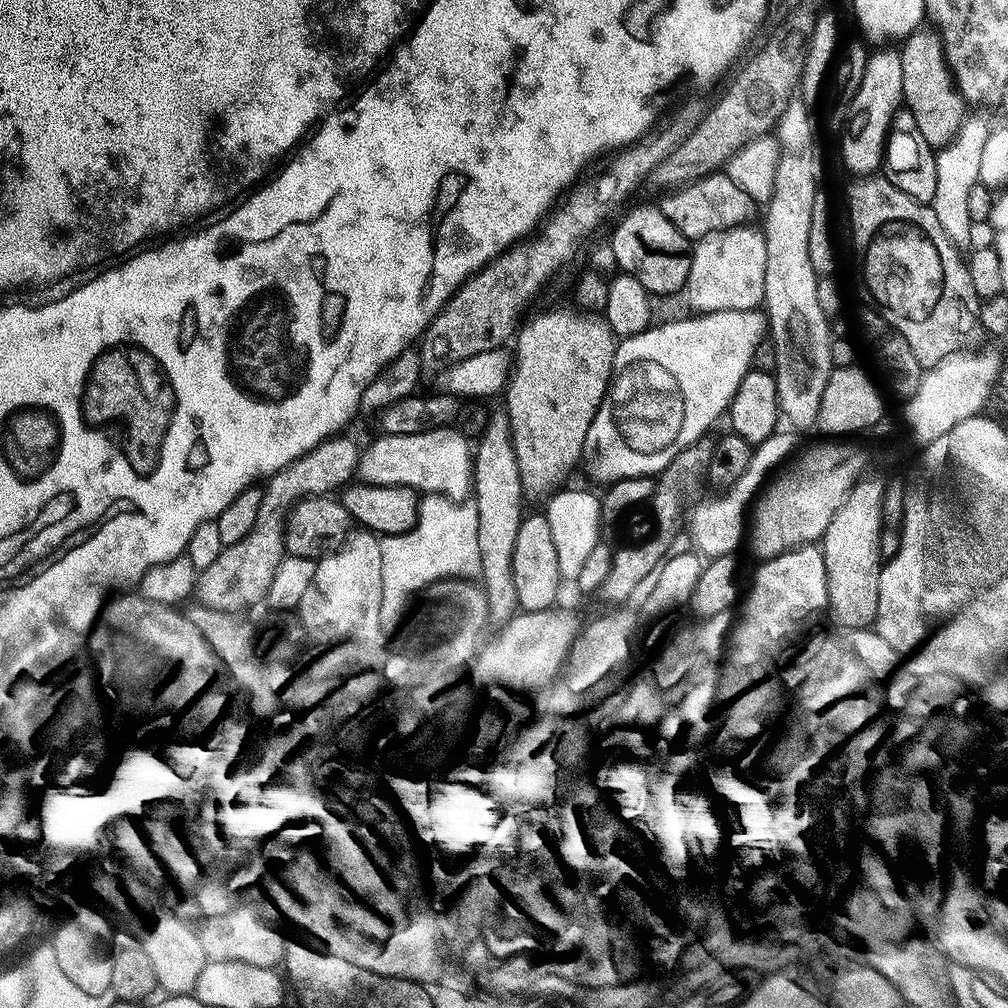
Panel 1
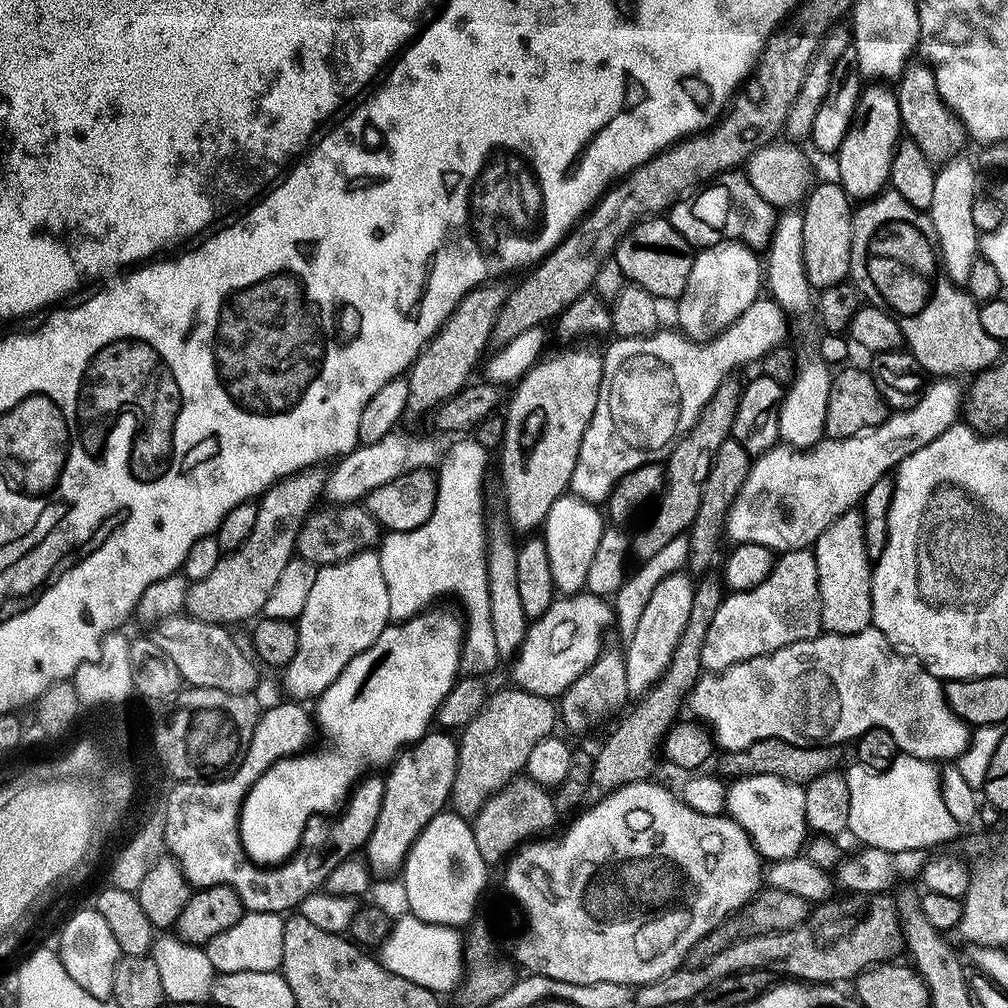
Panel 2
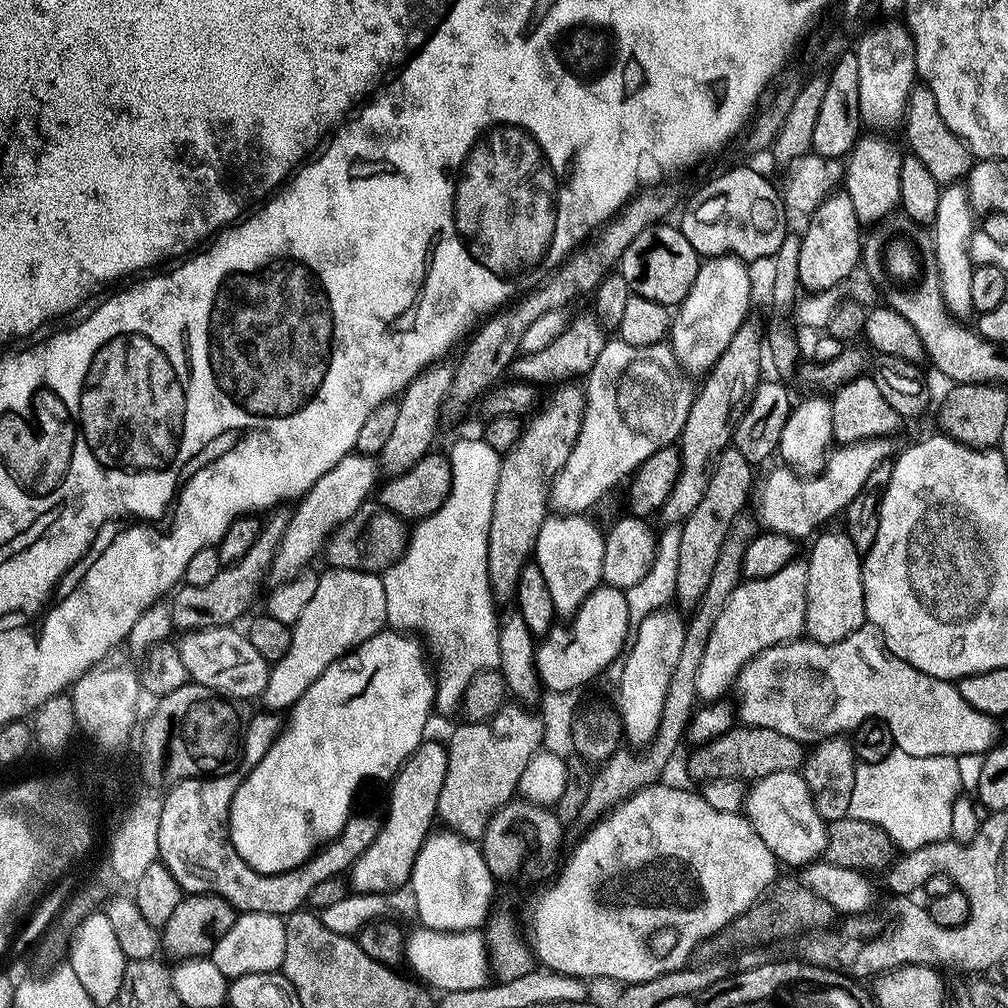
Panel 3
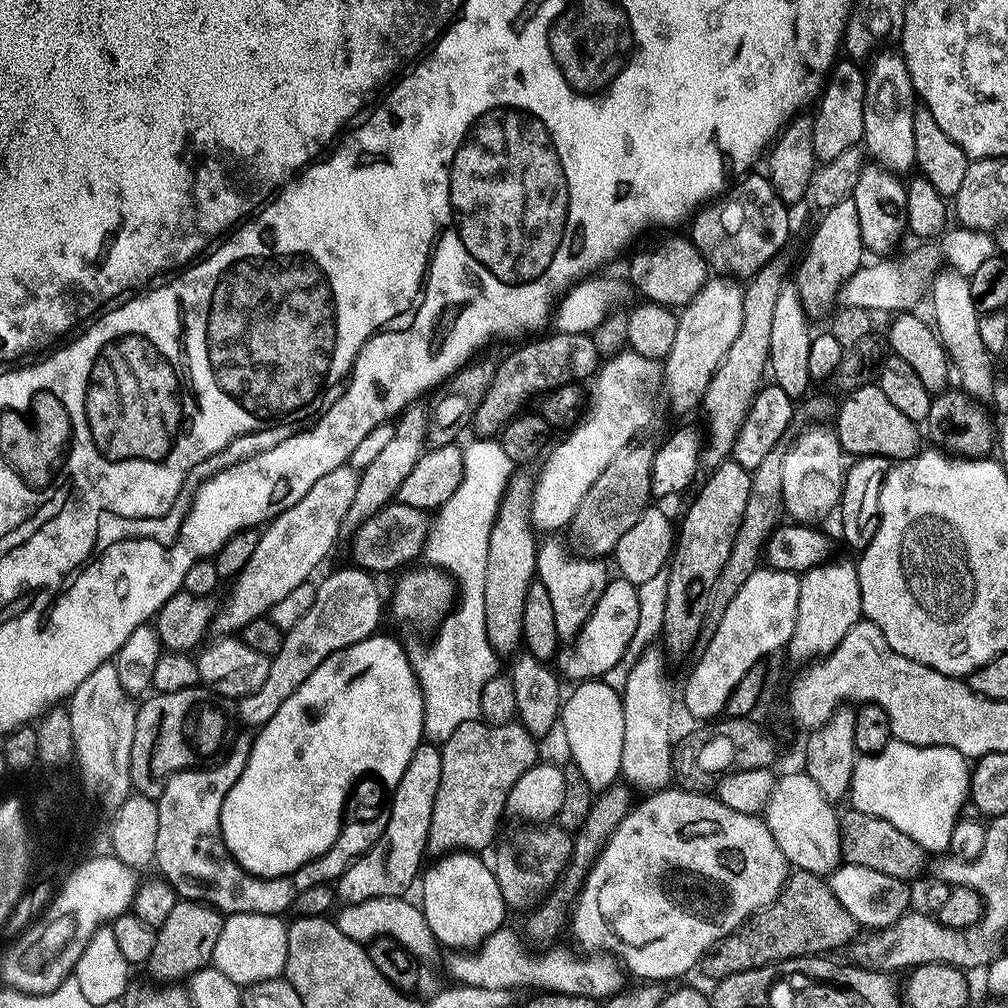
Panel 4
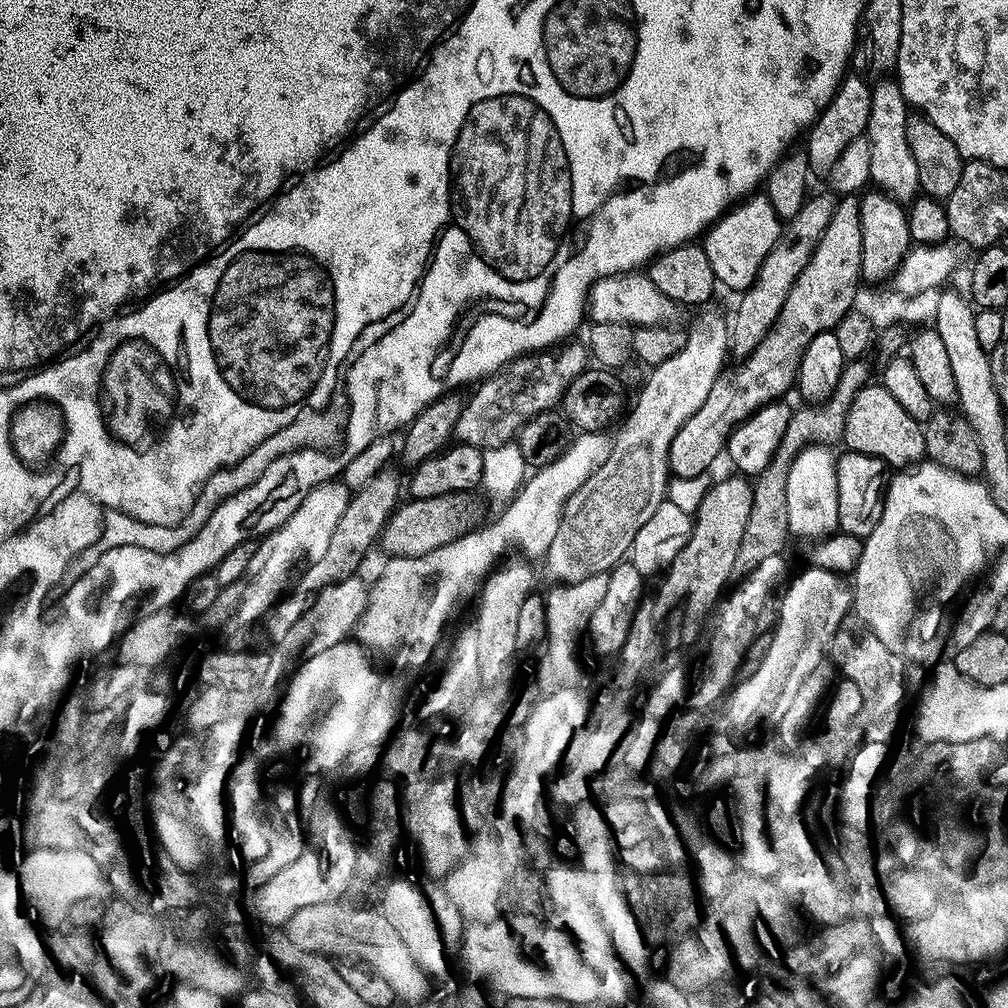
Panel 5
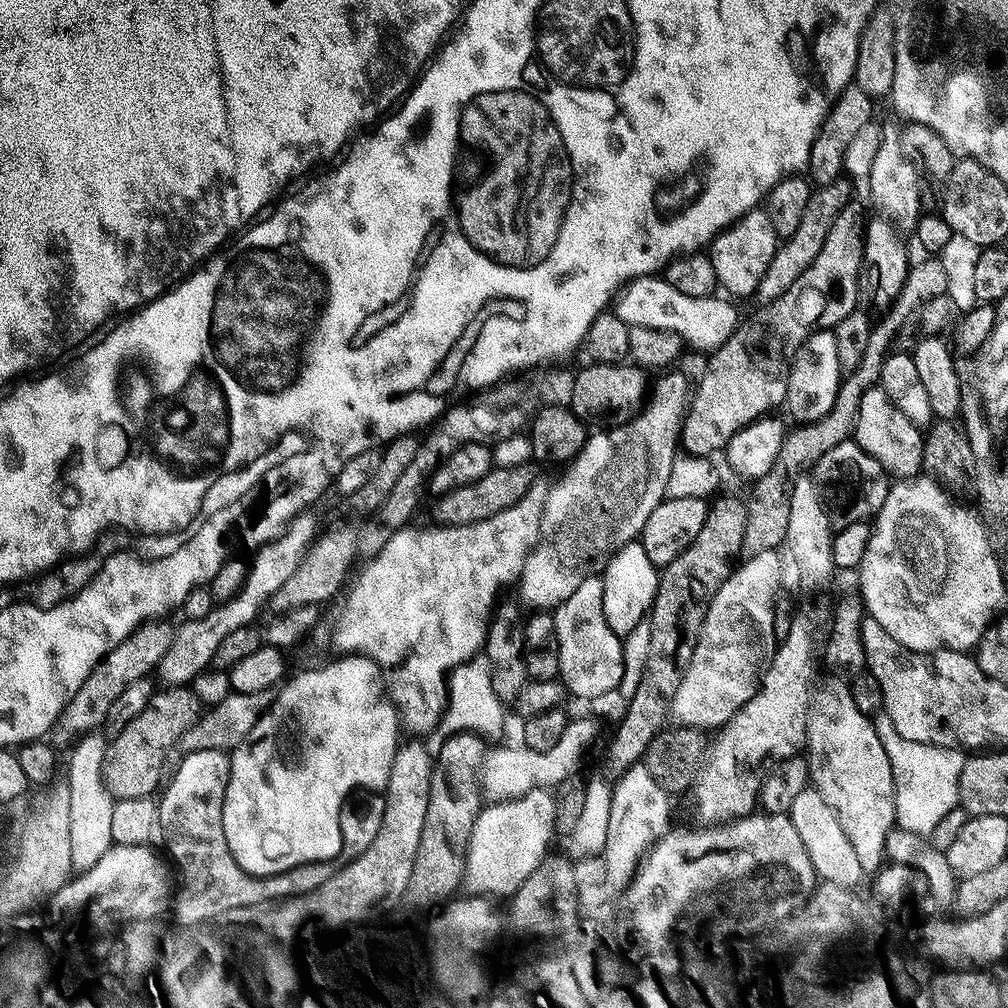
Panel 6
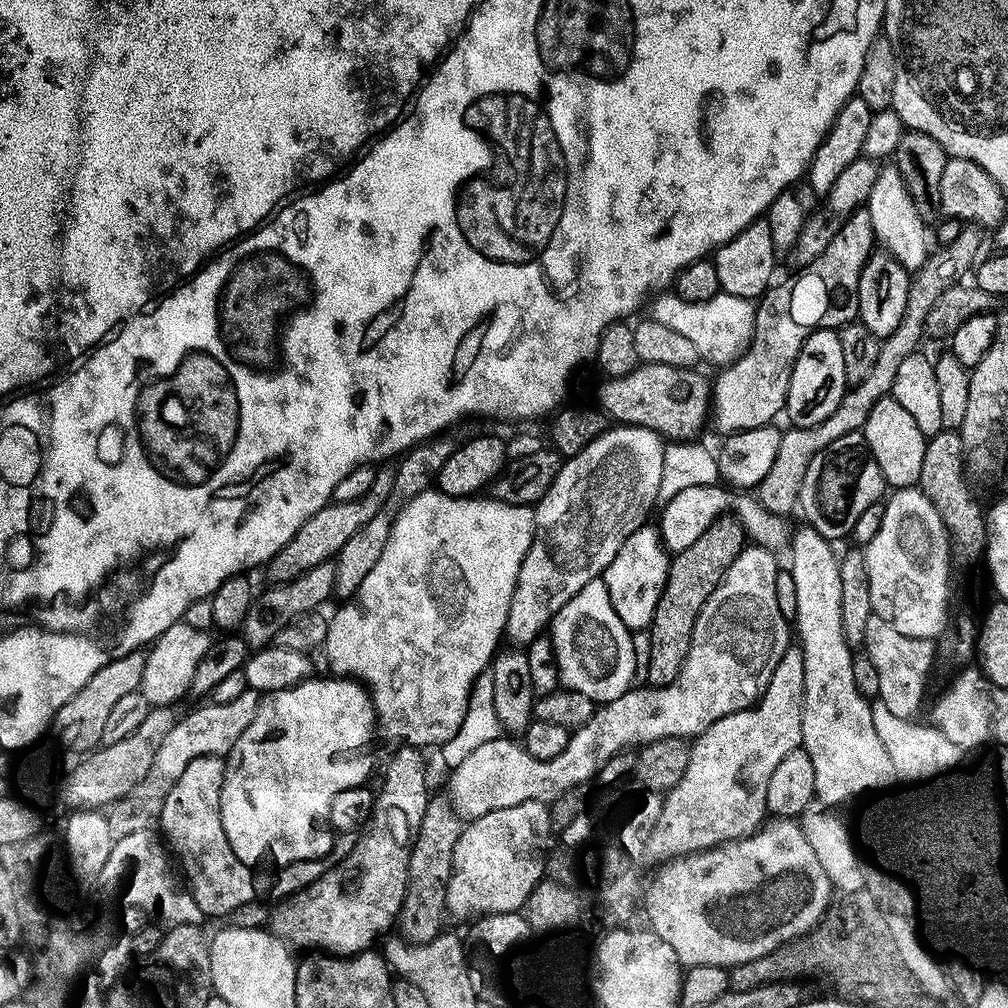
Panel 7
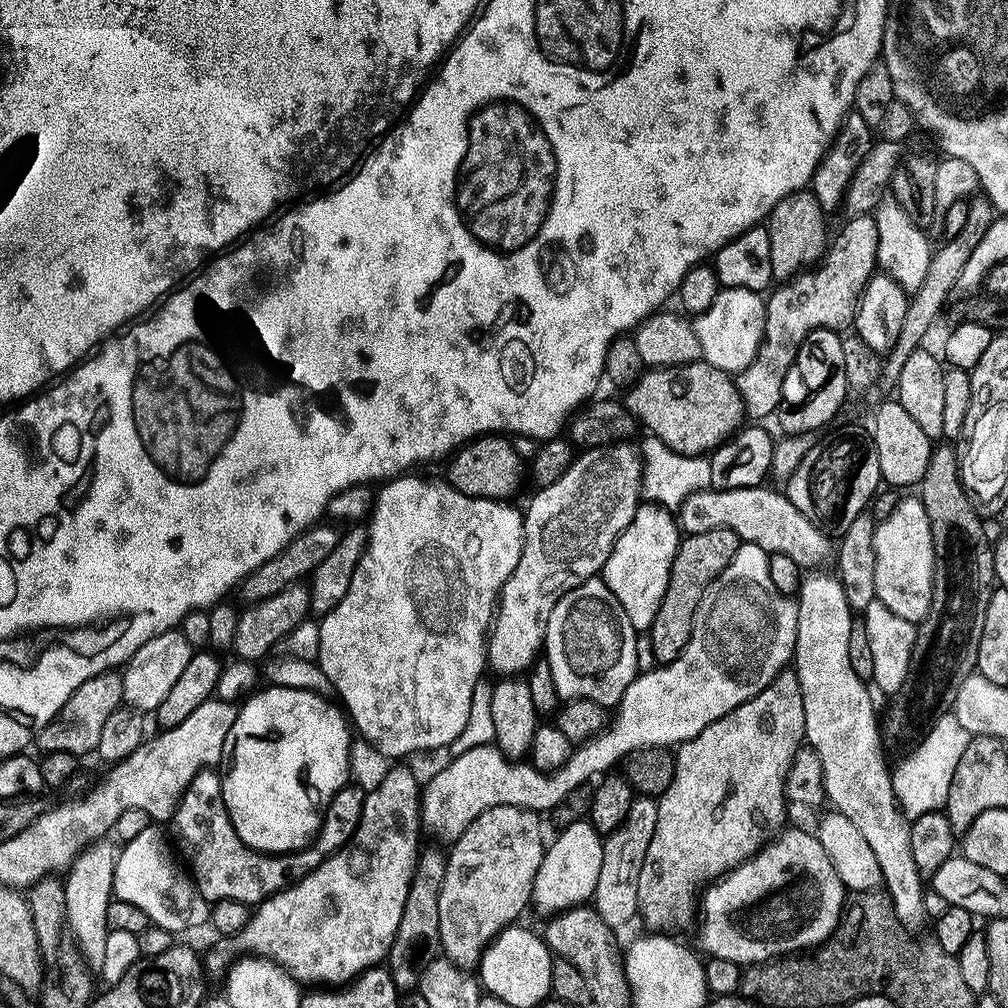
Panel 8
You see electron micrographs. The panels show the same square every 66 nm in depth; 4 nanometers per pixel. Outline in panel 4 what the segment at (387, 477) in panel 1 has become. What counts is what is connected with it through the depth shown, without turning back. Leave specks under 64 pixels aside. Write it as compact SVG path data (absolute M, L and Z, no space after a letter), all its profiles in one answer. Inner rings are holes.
M347 464L336 467L318 478L298 502L281 512L261 533L253 557L235 577L232 597L219 605L212 620L211 631L217 637L239 634L254 618L268 616L276 602L286 594L309 583L314 571L329 554L339 532L342 532L346 512L354 502L359 484L359 471Z

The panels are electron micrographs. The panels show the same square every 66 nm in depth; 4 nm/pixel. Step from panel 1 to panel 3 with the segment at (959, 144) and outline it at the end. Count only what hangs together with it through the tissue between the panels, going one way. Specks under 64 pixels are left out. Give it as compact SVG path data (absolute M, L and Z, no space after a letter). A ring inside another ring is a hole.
M958 183L941 187L938 198L938 214L930 226L930 247L936 255L936 269L942 286L944 305L957 318L968 318L964 316L971 317L973 315L970 285L974 265L968 253L970 238L974 231L972 220L974 220L974 213L968 201L965 185Z

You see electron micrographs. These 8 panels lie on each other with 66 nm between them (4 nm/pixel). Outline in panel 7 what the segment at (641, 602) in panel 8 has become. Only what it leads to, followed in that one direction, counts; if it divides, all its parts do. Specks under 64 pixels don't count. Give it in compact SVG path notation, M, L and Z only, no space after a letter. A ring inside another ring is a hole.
M643 526L634 530L602 575L610 594L610 602L614 602L618 618L622 618L629 630L644 630L651 625L658 598L668 577L669 553L660 542L659 531L650 527Z

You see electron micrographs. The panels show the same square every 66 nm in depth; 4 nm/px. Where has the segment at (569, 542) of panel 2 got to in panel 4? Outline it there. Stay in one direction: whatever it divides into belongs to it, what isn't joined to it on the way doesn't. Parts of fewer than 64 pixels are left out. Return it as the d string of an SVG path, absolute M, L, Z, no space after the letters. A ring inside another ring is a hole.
M548 538L537 550L536 575L550 593L550 603L554 606L554 626L557 637L561 641L571 642L582 630L582 626L590 618L602 590L606 590L610 579L608 568L600 558L589 558L587 555L571 556L564 549L558 538Z

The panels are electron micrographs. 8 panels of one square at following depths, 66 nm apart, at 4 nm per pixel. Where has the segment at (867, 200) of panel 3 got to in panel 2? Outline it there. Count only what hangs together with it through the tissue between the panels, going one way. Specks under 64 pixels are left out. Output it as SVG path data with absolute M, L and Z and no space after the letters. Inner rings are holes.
M872 82L861 91L860 100L856 103L856 119L852 121L846 138L842 138L842 146L834 154L838 183L846 190L846 194L853 201L863 202L880 195L890 184L890 168L894 162L896 146L902 139L902 125L900 111L896 101L896 93L891 87L880 82Z

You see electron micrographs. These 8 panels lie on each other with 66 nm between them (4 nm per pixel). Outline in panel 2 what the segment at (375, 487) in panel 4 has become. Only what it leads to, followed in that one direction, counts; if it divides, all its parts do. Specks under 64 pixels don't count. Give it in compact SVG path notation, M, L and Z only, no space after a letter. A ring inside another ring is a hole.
M489 282L466 293L456 309L448 315L446 322L440 325L439 332L420 351L420 357L406 373L410 386L409 417L420 416L423 412L435 412L442 401L458 394L458 390L469 383L471 376L468 375L471 374L472 367L481 363L480 354L489 351L494 322L504 306L504 300L509 296L509 289L504 289L502 285L500 282Z

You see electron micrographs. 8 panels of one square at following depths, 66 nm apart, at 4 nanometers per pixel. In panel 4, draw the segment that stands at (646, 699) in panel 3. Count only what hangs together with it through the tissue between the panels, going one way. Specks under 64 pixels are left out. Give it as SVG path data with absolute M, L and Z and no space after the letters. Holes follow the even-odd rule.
M649 646L637 660L622 693L626 714L626 734L622 741L620 775L637 793L663 792L673 783L672 688L668 685L668 668L663 647Z

